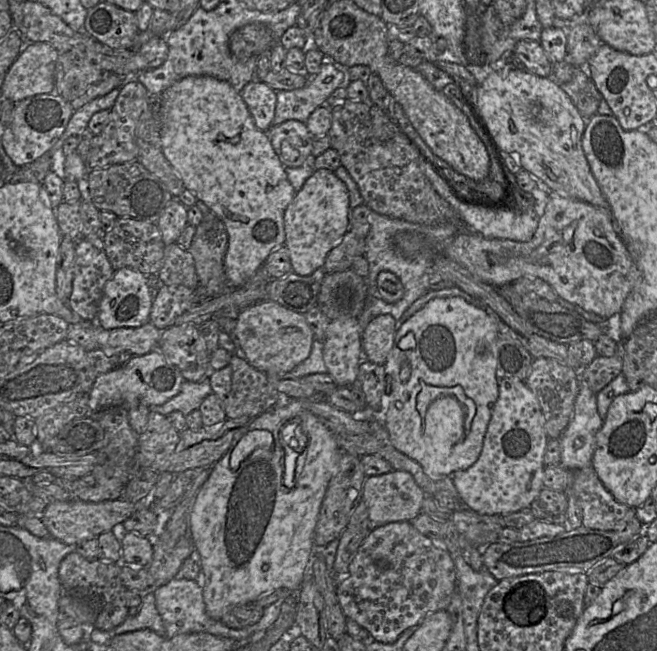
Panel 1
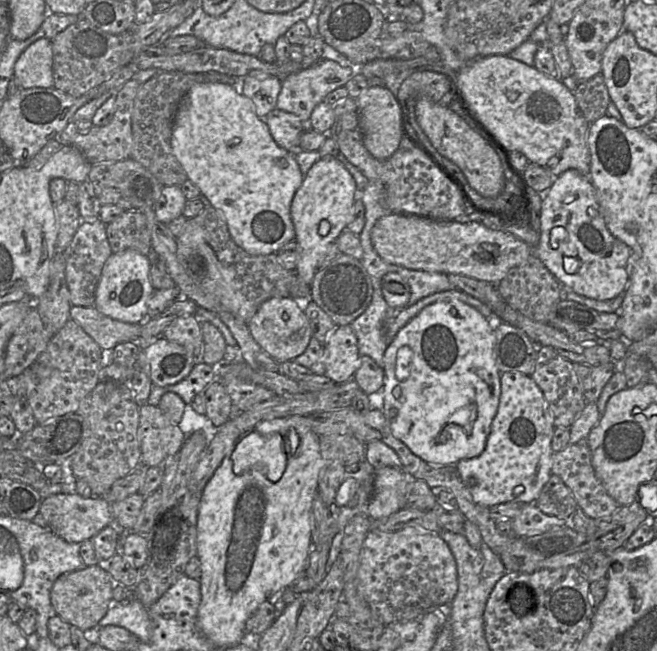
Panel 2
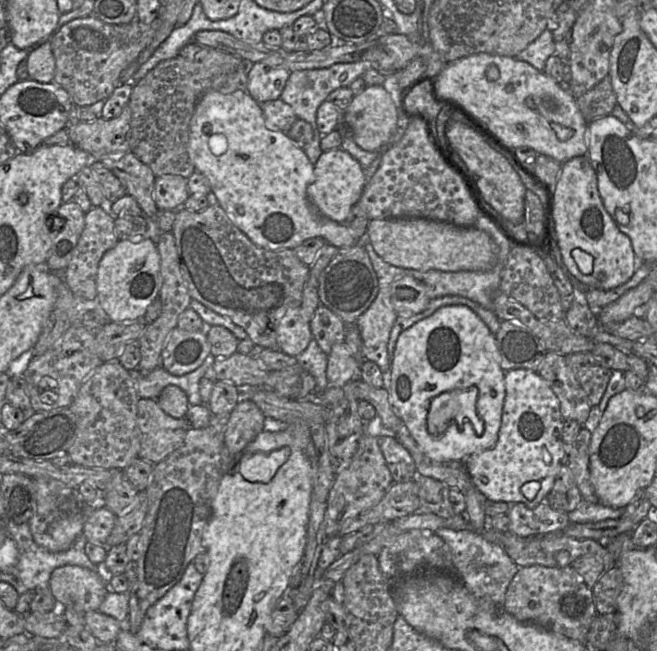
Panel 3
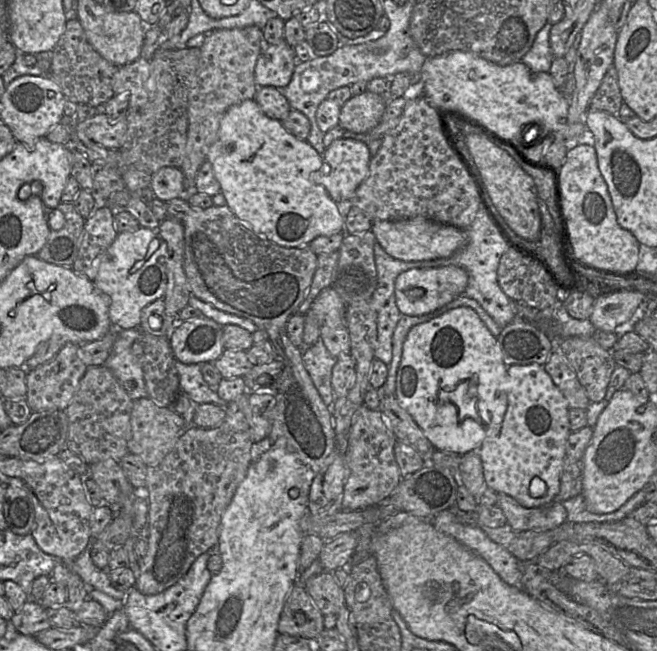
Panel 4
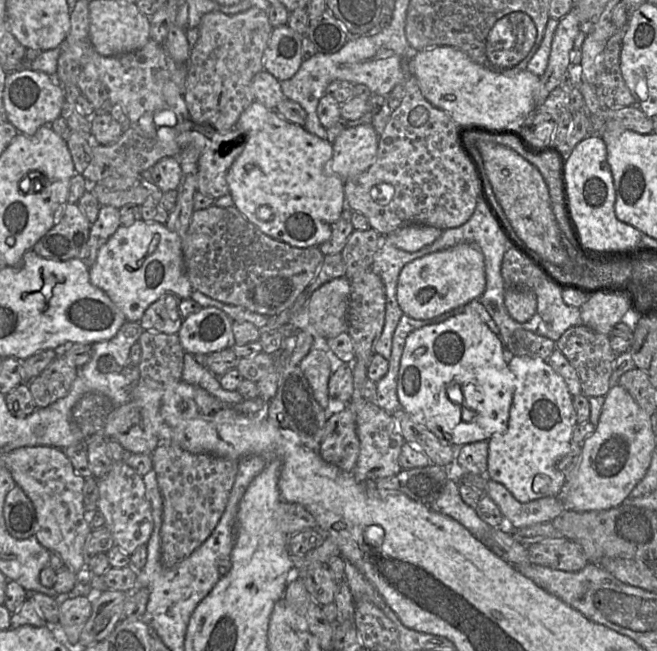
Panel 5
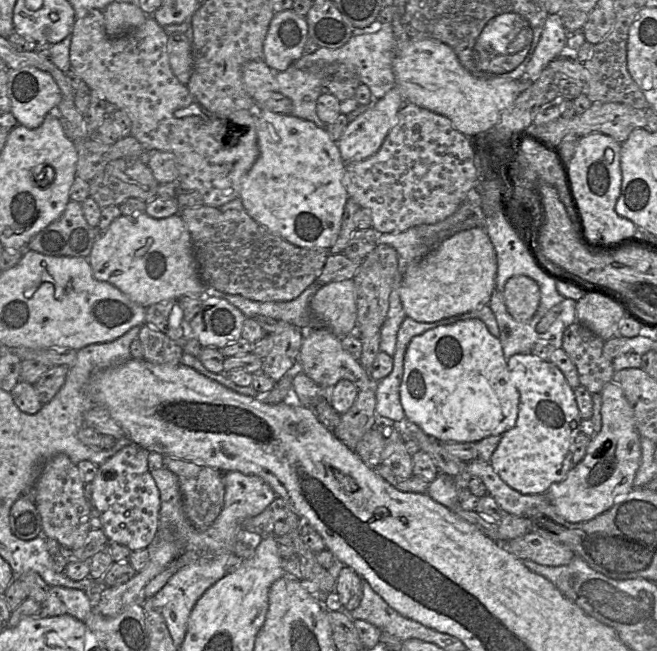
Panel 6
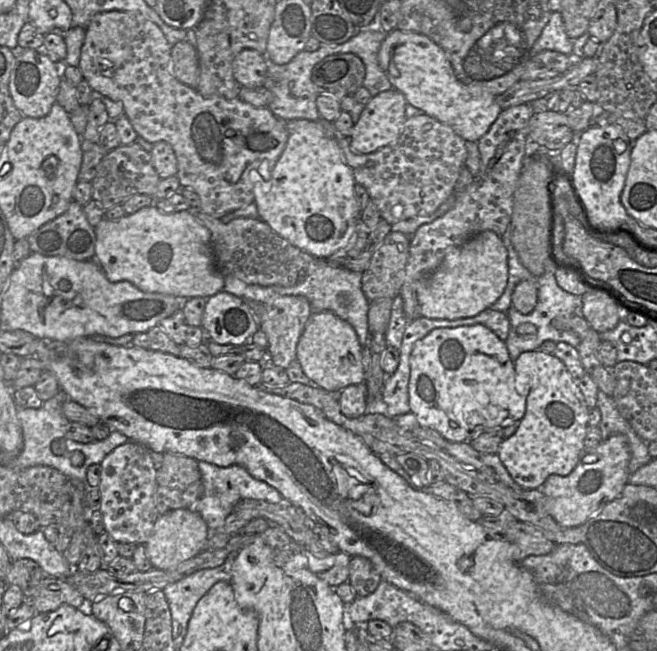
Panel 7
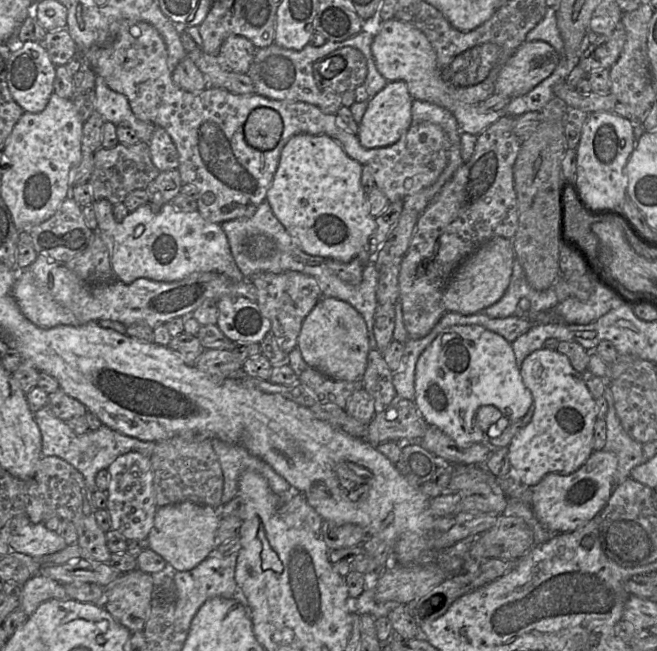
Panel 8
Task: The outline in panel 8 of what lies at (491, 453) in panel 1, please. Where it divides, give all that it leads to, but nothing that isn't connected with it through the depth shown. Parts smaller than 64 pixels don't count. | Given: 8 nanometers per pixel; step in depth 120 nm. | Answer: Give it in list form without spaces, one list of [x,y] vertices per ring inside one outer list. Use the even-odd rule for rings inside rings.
[[[543,347],[532,352],[520,366],[520,374],[532,394],[534,413],[527,426],[512,439],[508,454],[520,482],[534,487],[548,473],[569,475],[587,461],[594,451],[597,406],[581,373],[573,368],[566,355],[557,350]]]

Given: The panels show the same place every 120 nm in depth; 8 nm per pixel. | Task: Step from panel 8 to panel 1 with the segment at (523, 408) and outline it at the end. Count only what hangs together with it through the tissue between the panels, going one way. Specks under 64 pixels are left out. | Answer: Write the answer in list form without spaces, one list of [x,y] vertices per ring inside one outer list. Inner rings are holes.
[[[460,297],[432,299],[400,325],[397,326],[396,322],[393,346],[384,363],[385,374],[391,381],[391,391],[389,395],[387,395],[385,391],[382,397],[382,406],[380,407],[379,415],[378,417],[373,417],[372,420],[381,421],[388,432],[391,444],[399,452],[416,461],[422,467],[424,472],[433,479],[451,477],[454,472],[466,470],[472,466],[480,456],[484,436],[492,415],[492,409],[497,401],[499,392],[499,380],[496,377],[497,340],[499,335],[500,333],[495,319],[490,316],[484,308],[476,307]],[[408,333],[413,333],[416,345],[412,349],[401,350],[398,347],[399,341]],[[404,362],[407,362],[410,365],[410,374],[406,382],[402,382],[399,377],[400,367]]]

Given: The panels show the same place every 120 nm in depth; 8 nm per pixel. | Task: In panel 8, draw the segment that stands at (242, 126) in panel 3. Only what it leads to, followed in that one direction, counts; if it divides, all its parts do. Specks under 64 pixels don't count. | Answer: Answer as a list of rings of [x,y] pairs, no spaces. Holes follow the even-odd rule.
[[[297,134],[283,147],[279,164],[266,199],[286,231],[308,254],[349,262],[369,242],[377,228],[370,214],[368,194],[361,185],[362,165],[349,157],[341,146],[327,135]]]

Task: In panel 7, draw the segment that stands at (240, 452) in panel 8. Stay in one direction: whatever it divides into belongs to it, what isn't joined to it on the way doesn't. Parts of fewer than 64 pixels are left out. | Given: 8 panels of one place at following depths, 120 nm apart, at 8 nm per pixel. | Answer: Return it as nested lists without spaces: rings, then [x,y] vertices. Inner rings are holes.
[[[198,461],[198,468],[201,474],[203,493],[194,509],[205,520],[211,533],[221,530],[225,519],[231,514],[234,506],[242,499],[264,500],[270,503],[278,503],[284,499],[276,488],[254,478],[242,466],[219,467],[208,462]]]

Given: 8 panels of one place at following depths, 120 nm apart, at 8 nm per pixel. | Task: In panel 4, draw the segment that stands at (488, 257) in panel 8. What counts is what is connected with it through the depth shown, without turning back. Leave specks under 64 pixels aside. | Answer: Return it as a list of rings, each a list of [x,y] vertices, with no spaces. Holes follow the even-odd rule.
[[[458,266],[412,268],[402,272],[395,281],[395,299],[401,314],[422,316],[430,314],[463,295],[468,283],[467,272]]]

